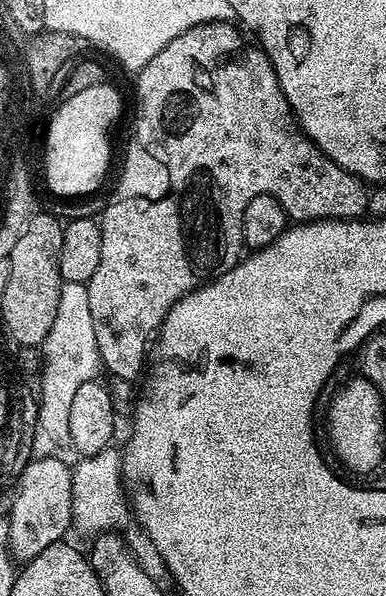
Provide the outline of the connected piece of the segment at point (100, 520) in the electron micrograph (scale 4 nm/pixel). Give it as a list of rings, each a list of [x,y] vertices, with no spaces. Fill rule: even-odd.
[[[114,446],[78,460],[72,468],[71,520],[74,530],[95,537],[120,530],[130,516],[129,501],[122,482],[122,452]]]

